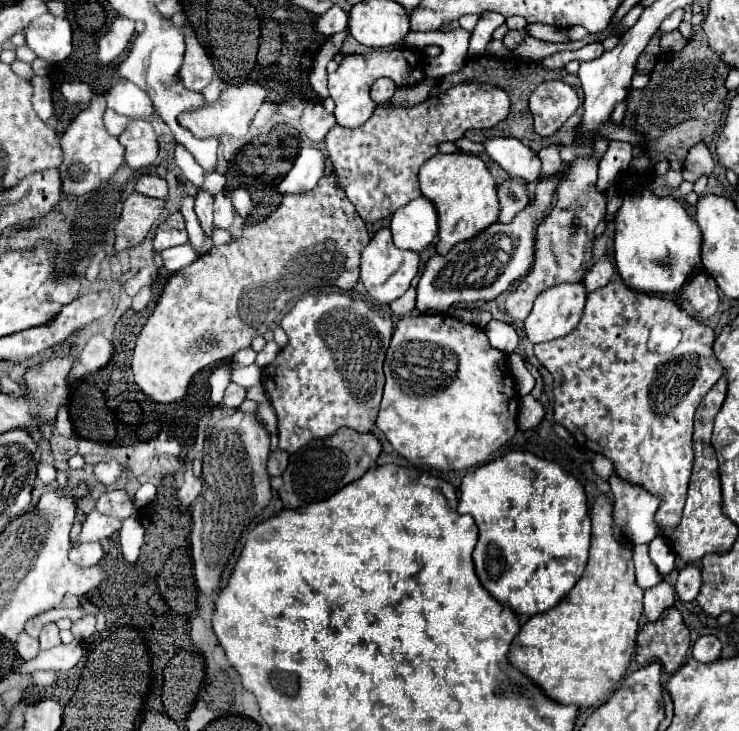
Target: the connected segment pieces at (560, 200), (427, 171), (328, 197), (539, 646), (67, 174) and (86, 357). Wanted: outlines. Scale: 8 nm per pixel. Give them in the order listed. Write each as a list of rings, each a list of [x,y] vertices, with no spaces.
[[[580,158],[576,166],[570,170],[568,178],[556,190],[556,204],[544,222],[538,226],[538,242],[536,242],[536,262],[532,270],[520,280],[520,284],[506,298],[506,314],[512,320],[526,320],[532,310],[534,300],[544,290],[564,284],[564,282],[580,282],[586,274],[592,260],[592,242],[594,228],[606,216],[606,192],[596,190],[596,172],[598,162],[594,158]]]
[[[454,152],[454,154],[436,154],[420,168],[420,190],[440,214],[440,230],[436,252],[448,254],[448,250],[472,236],[476,236],[486,226],[498,220],[498,200],[496,200],[496,182],[488,172],[484,160],[476,154]]]
[[[328,170],[318,186],[304,194],[286,194],[276,212],[256,224],[244,224],[244,234],[238,240],[212,248],[212,254],[202,254],[192,266],[178,270],[148,318],[142,326],[134,354],[132,372],[140,390],[156,402],[176,402],[188,392],[192,376],[208,364],[232,358],[238,350],[248,348],[254,336],[266,334],[270,324],[280,316],[290,300],[300,298],[304,292],[322,286],[336,286],[350,292],[358,282],[360,250],[370,240],[366,222],[356,214],[352,202],[348,202],[344,188],[338,184],[336,172]]]
[[[600,496],[592,508],[592,544],[590,556],[584,574],[574,584],[574,588],[558,602],[554,608],[534,614],[522,628],[520,644],[514,644],[508,652],[508,660],[516,666],[522,674],[532,678],[536,686],[544,690],[544,694],[556,704],[574,704],[580,710],[598,706],[610,688],[622,678],[626,672],[632,652],[636,648],[636,632],[638,620],[642,616],[642,588],[636,584],[634,578],[634,564],[632,564],[632,544],[622,540],[620,532],[612,522],[612,506]]]
[[[94,96],[90,106],[74,118],[74,122],[66,128],[66,132],[60,138],[60,146],[64,152],[60,174],[62,174],[62,184],[66,194],[80,196],[96,190],[102,182],[110,180],[124,162],[124,148],[120,146],[118,138],[112,138],[104,128],[102,122],[104,110],[106,110],[104,96]]]
[[[94,334],[84,346],[82,354],[78,356],[78,362],[84,364],[88,372],[98,370],[110,360],[110,350],[112,350],[110,340],[104,334]]]

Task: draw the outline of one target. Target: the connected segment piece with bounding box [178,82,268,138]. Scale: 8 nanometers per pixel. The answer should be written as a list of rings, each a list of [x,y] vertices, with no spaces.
[[[242,82],[242,84],[236,84],[236,86],[228,86],[220,100],[216,104],[206,104],[204,108],[196,110],[196,112],[186,112],[186,114],[180,114],[180,124],[186,126],[196,138],[220,138],[220,136],[242,136],[252,118],[256,116],[256,112],[260,110],[262,102],[266,100],[266,94],[268,94],[268,88],[266,88],[266,82]]]

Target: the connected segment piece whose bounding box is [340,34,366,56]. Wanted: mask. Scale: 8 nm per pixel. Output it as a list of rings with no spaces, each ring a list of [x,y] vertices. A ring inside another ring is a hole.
[[[350,34],[346,36],[346,40],[344,40],[342,48],[340,48],[340,52],[342,52],[344,56],[348,56],[348,54],[356,54],[356,52],[360,54],[360,52],[364,52],[364,50],[366,50],[366,48],[364,48],[364,46],[360,46],[360,44],[350,36]]]

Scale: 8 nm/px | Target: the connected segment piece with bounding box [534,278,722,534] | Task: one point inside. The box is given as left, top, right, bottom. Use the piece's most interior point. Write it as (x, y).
(636, 407)

